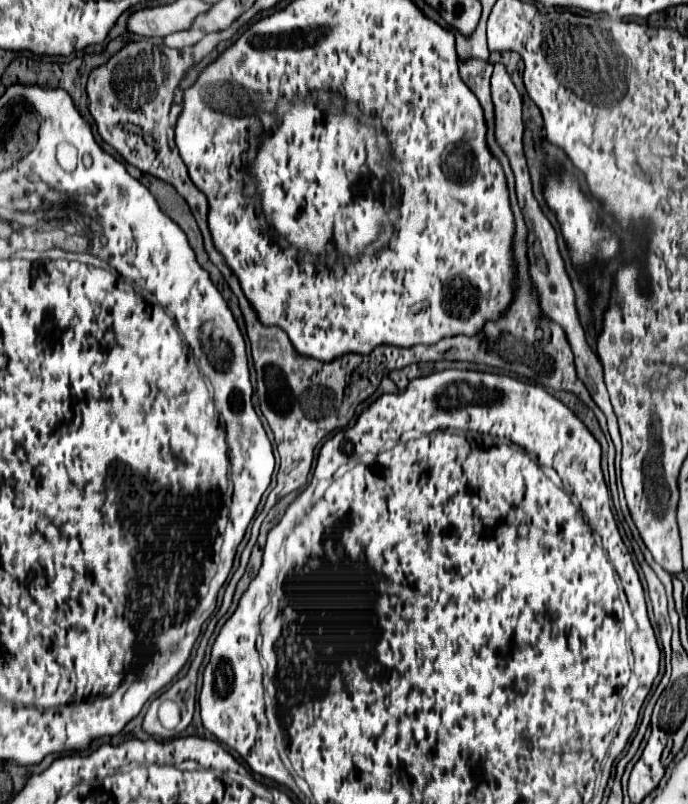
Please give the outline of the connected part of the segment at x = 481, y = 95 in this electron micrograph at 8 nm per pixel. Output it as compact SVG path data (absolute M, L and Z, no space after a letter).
M481 59L459 61L461 79L467 83L467 87L469 87L469 89L475 93L475 97L479 99L479 103L481 103L481 107L483 107L485 123L487 123L489 131L493 129L493 103L491 103L491 91L489 91L491 71L493 71L493 65L491 65L489 61L481 61Z

